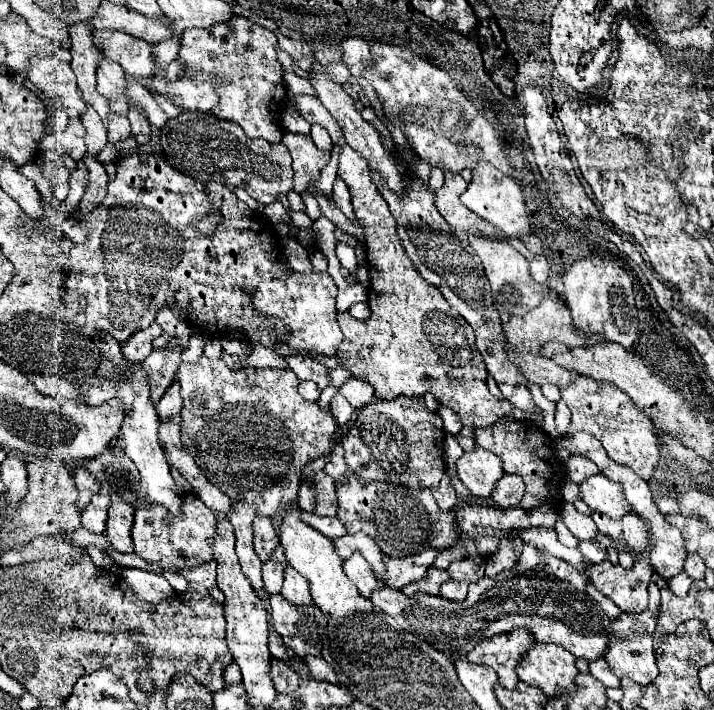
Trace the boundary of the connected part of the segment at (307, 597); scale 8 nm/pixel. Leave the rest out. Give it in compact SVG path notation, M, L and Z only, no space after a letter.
M291 565L285 567L285 583L283 583L281 595L289 603L295 603L295 605L311 605L313 603L307 579L303 579L303 575L299 575Z

